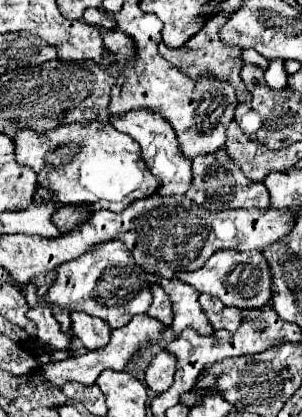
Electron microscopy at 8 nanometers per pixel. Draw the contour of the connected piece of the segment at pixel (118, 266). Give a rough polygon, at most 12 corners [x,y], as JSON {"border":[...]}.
{"border":[[122,241],[62,263],[44,303],[112,329],[152,303],[150,275]]}

